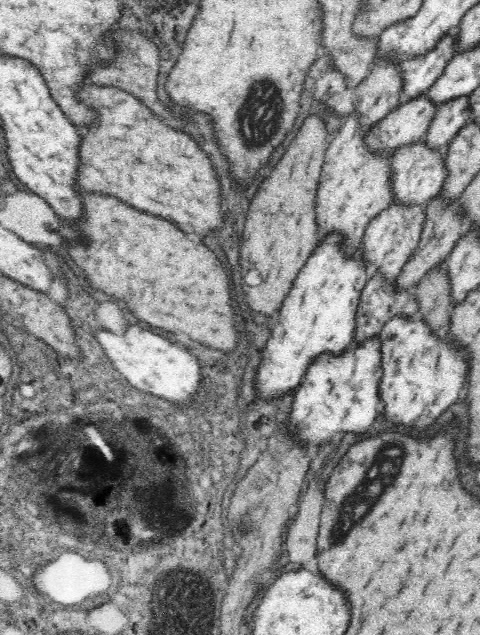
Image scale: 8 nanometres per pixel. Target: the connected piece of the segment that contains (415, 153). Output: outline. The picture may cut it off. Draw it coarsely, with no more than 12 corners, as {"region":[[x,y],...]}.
{"region":[[426,137],[392,155],[394,199],[426,205],[448,177]]}

